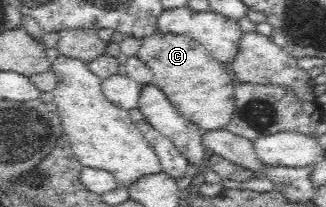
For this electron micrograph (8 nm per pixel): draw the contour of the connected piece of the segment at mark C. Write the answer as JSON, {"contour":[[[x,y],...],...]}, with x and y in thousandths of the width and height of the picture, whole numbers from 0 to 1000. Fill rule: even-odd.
{"contour":[[[485,150],[433,198],[423,290],[460,333],[463,401],[491,420],[546,546],[620,638],[696,618],[721,541],[721,478],[693,319],[660,295],[620,217],[577,174]]]}

